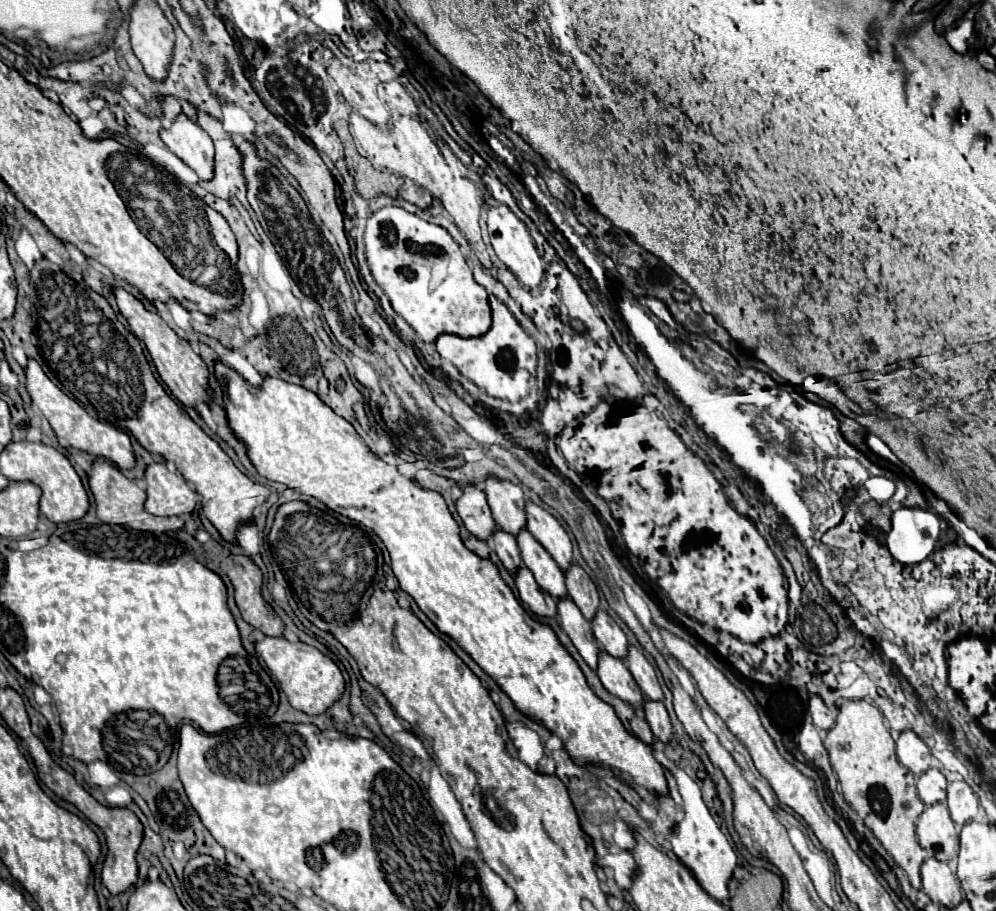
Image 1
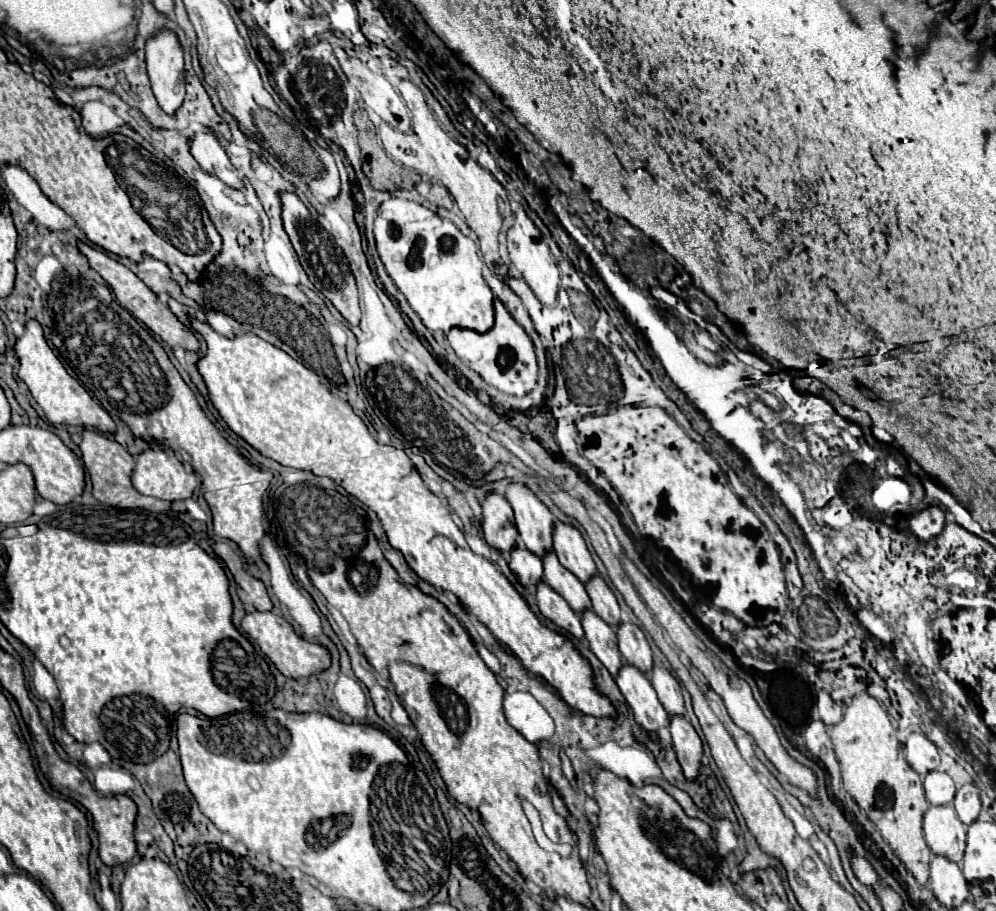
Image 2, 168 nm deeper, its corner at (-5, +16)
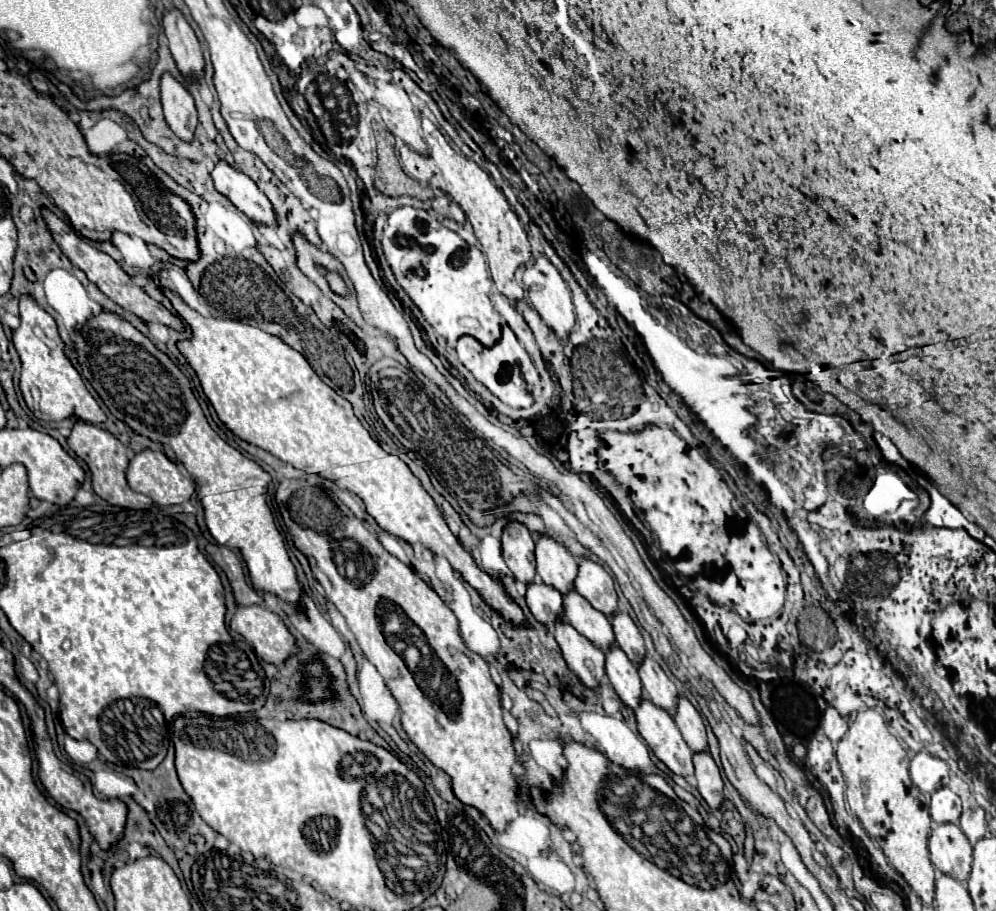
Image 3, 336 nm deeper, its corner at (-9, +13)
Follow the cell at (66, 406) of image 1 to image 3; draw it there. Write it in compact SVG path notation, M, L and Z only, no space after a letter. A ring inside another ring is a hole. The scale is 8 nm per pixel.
M30 295L20 297L20 327L12 331L12 341L22 361L20 391L24 395L28 409L34 413L34 417L44 421L62 421L66 417L82 419L88 423L106 421L104 411L90 395L90 391L84 387L80 373L72 367L70 359L66 357L64 341L56 329L54 319ZM32 387L38 387L40 391L38 403L32 399L32 393L30 393Z

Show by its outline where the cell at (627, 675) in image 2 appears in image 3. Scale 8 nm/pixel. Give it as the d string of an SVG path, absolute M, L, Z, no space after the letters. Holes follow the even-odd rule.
M642 701L640 707L634 711L638 721L638 731L646 739L648 747L654 751L654 755L674 773L682 775L686 779L694 777L692 767L692 751L684 743L684 737L680 729L676 727L674 719L656 707L650 701Z

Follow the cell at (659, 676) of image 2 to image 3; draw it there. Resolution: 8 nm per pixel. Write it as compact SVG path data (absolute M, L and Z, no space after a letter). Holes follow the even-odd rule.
M680 697L674 721L678 729L682 731L684 741L688 743L692 753L708 751L708 737L706 737L706 727L702 723L702 717L686 697Z

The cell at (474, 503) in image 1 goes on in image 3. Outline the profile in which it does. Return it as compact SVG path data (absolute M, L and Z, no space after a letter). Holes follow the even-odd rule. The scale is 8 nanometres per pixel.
M510 523L502 535L502 555L510 571L524 585L534 583L536 577L536 557L534 541L528 529L520 523Z

